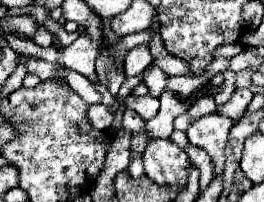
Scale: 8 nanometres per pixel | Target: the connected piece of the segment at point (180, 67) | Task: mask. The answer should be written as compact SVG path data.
M154 18L154 26L150 28L150 30L154 30L154 34L156 34L154 40L152 40L152 44L150 44L150 52L152 52L154 64L156 64L158 68L162 68L162 72L164 72L166 76L188 76L188 72L190 72L188 64L182 62L180 58L176 58L176 56L172 56L172 54L166 52L164 44L162 44L162 38L160 38L160 34L158 34L158 28L160 28L158 18Z

